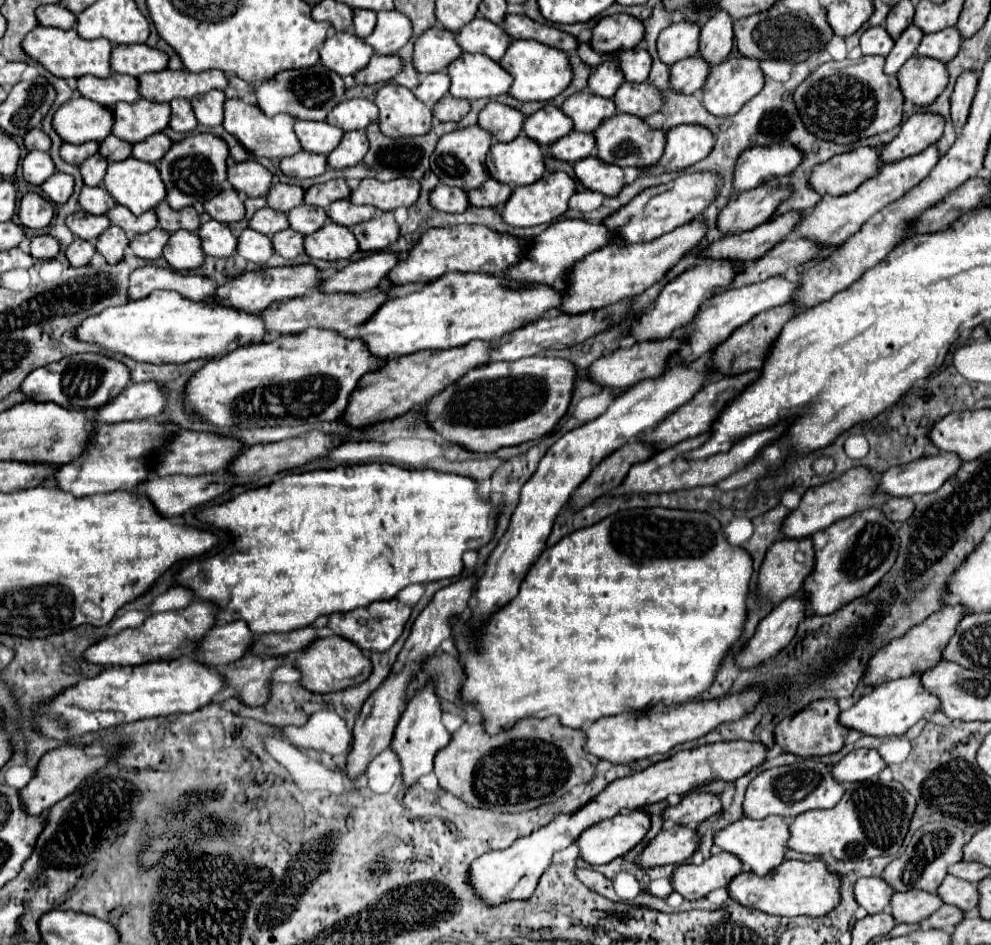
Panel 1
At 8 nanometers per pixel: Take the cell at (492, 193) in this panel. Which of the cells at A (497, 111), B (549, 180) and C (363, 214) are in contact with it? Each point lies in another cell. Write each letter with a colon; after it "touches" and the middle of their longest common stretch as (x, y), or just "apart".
A: apart
B: touches (507, 199)
C: apart

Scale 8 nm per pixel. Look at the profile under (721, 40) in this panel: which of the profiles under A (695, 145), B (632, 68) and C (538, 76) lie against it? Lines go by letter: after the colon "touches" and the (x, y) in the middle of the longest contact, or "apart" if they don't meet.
A: apart
B: apart
C: apart

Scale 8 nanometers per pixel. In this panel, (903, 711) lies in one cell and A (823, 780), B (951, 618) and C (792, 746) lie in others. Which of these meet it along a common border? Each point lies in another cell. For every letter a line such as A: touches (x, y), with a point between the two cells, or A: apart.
A: apart
B: touches (904, 676)
C: touches (841, 724)

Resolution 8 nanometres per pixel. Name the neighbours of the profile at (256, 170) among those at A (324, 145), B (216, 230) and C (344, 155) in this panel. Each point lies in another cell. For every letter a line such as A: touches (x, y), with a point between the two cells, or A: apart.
A: apart
B: apart
C: apart

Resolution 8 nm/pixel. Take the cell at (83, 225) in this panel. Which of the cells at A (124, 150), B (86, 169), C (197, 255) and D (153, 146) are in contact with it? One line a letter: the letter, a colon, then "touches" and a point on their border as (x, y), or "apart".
A: apart
B: apart
C: apart
D: apart

